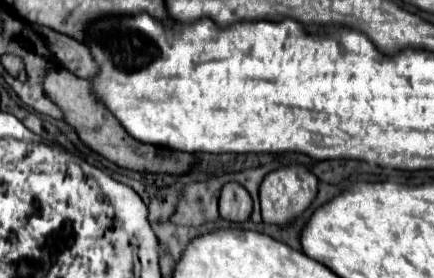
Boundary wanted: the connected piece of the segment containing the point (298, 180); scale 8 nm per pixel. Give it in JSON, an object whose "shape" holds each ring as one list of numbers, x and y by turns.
{"shape":[[287,165,287,167,275,169,265,175,259,187,261,217,265,223,275,223,275,225,293,221,301,211,305,211,311,205,315,195,317,195,317,177,303,165]]}

